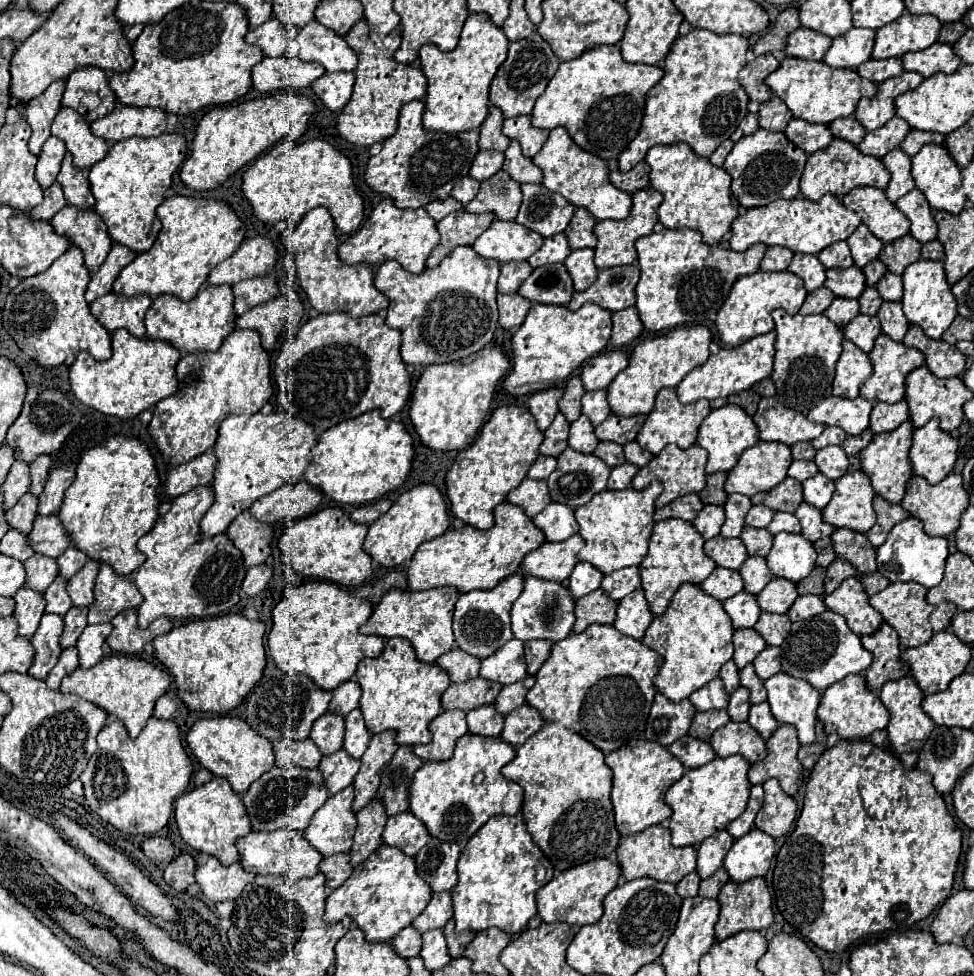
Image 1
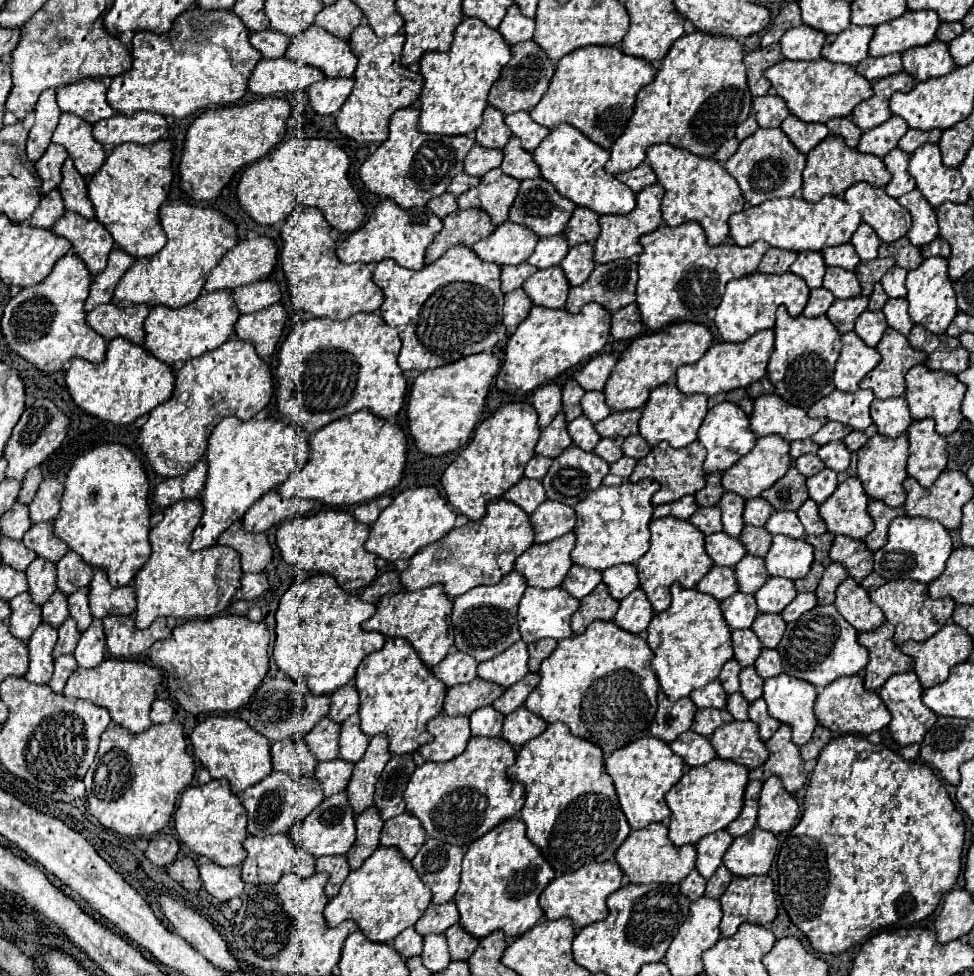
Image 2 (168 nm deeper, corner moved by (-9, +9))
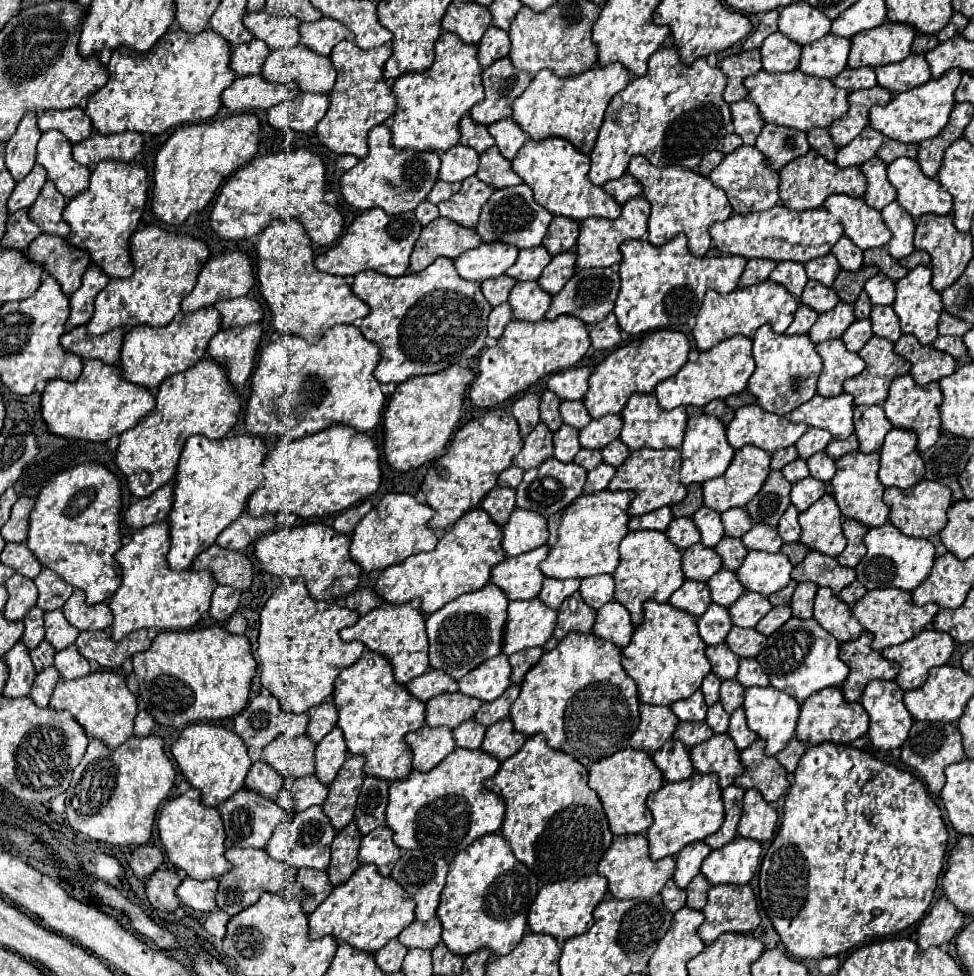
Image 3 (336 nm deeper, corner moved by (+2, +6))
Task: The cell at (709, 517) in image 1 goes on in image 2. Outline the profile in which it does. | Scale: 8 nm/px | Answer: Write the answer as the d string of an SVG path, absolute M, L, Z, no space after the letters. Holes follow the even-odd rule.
M718 505L714 507L700 507L690 519L688 519L696 529L700 529L706 535L712 535L722 529L722 511Z

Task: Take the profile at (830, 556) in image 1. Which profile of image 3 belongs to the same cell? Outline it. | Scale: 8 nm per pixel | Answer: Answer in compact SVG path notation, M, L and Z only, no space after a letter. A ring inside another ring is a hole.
M789 542L789 544L783 544L781 546L781 552L793 562L793 564L799 564L805 556L807 556L807 548L805 546L801 546L799 542Z

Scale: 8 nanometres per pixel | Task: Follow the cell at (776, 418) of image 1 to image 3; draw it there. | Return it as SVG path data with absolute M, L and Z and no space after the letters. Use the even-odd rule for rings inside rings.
M751 404L751 406L743 406L735 412L735 418L729 422L727 426L727 442L739 450L747 444L753 444L769 454L781 450L781 448L787 448L787 446L793 446L807 430L807 424L793 424L791 420L787 420L785 416L777 416L777 414L769 414L765 412L761 406L757 404Z

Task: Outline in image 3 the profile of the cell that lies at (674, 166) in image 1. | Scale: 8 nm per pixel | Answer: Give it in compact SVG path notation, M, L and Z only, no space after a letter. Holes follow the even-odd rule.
M633 156L629 162L627 172L635 176L643 186L643 196L651 204L651 216L649 216L649 242L653 246L663 246L677 234L687 236L687 248L693 256L705 256L711 246L709 226L721 220L727 220L731 216L729 200L721 188L715 188L709 178L703 178L701 174L693 170L685 170L681 166L669 166L669 168L657 168L649 164L643 156Z

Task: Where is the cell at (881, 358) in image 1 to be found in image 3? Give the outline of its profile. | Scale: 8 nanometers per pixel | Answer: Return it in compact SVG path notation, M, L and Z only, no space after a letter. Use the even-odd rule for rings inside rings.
M873 336L859 352L865 360L865 370L845 380L843 390L853 396L853 404L883 404L893 378L907 374L911 364L893 352L893 342Z

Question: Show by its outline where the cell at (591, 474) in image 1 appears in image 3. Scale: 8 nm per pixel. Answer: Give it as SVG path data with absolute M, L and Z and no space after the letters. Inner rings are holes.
M547 458L541 466L531 468L523 474L521 484L515 488L517 508L525 508L525 510L539 512L543 516L551 516L551 514L559 512L561 508L569 506L577 496L581 496L585 480L587 480L585 470L581 466L577 466L575 462L565 464L565 462L559 462L555 458Z

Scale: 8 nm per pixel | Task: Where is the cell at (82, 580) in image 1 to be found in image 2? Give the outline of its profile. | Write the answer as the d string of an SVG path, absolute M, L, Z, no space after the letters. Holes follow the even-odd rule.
M82 587L68 597L70 617L74 617L74 621L78 623L78 631L88 629L88 625L92 621L92 613L90 613L90 605L88 605L88 593L90 593L90 589Z

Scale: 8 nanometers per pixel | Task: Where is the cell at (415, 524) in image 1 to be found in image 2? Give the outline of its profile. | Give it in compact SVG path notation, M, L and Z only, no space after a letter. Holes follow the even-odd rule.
M436 487L406 489L398 493L394 501L380 513L378 521L372 523L366 549L390 563L398 559L410 559L422 547L442 539L454 527L454 521L456 511L448 505L448 501L438 493Z

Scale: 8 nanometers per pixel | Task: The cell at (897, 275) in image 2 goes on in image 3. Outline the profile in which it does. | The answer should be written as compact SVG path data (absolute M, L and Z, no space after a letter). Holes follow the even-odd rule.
M881 272L865 284L865 292L873 306L889 306L895 300L895 284Z

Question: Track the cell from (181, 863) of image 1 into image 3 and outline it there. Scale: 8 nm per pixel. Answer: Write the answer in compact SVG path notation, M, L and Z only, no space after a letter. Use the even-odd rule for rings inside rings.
M159 868L145 880L145 892L153 908L163 912L173 912L179 906L175 896L175 888L179 884L179 876L171 868Z

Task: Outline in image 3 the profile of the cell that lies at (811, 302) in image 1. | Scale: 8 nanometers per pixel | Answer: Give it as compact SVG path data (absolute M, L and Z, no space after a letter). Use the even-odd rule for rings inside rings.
M799 304L797 312L795 312L795 320L791 322L791 326L785 330L787 336L793 334L807 334L811 324L815 324L817 320L817 312L811 312L811 308L803 308L803 304Z

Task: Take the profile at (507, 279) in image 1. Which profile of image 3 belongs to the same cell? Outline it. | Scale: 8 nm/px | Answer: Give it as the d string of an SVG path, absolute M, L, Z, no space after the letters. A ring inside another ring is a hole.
M499 276L497 280L485 280L485 282L481 282L481 290L483 290L485 300L491 306L499 306L499 304L507 302L507 296L509 296L509 292L511 292L511 288L515 284L517 284L517 280L513 280L509 276Z

